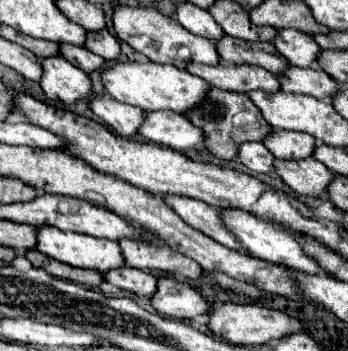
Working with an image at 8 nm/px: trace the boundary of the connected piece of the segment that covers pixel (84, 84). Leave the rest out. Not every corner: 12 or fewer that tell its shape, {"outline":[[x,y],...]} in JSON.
{"outline":[[58,56],[42,60],[40,86],[70,106],[92,96],[88,74]]}

